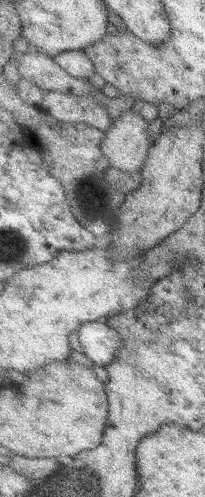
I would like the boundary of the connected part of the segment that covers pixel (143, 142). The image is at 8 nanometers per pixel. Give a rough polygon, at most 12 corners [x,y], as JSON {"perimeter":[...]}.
{"perimeter":[[130,109],[103,149],[112,168],[143,172],[153,147],[150,121]]}

